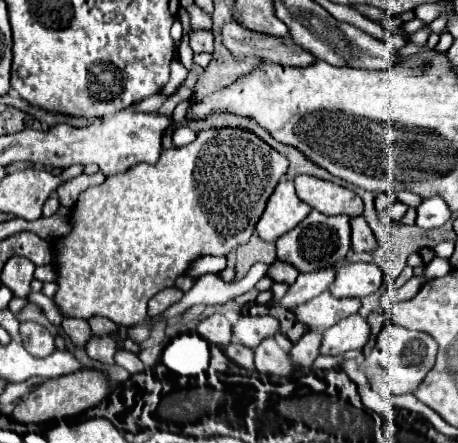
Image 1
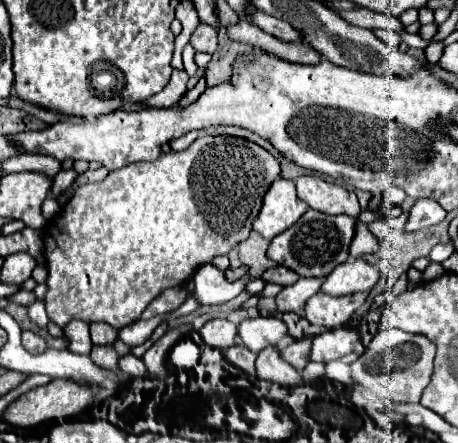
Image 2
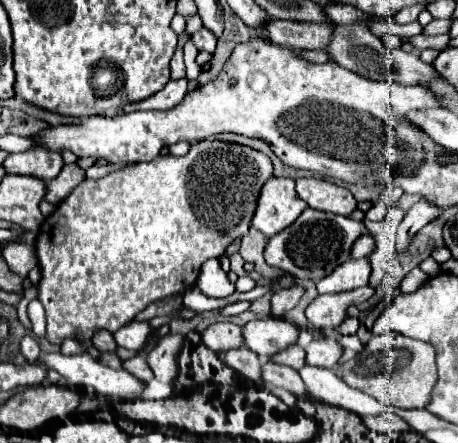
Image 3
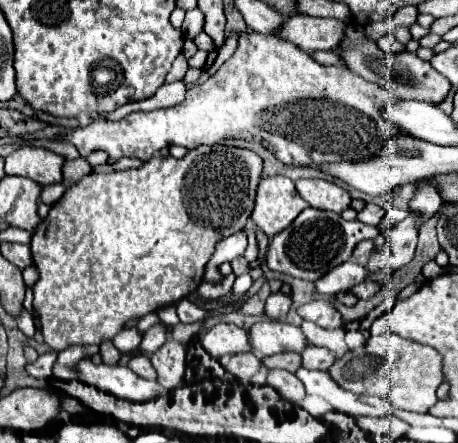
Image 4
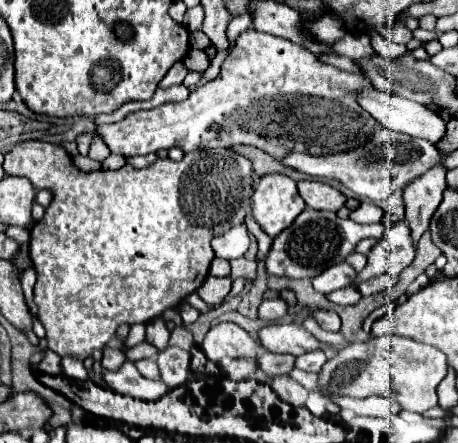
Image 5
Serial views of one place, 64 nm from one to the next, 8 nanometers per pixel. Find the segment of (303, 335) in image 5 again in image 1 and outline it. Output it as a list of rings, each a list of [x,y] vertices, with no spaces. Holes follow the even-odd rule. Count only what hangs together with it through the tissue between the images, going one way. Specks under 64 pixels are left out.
[[[242,316],[234,324],[234,340],[248,348],[256,348],[264,338],[280,332],[280,322],[272,316]]]

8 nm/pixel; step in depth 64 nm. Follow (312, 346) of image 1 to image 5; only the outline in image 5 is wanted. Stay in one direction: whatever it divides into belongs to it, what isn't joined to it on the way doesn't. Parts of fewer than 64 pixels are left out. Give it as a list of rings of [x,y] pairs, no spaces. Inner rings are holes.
[[[264,352],[262,356],[256,358],[256,364],[268,376],[284,376],[284,374],[288,374],[294,368],[294,360],[296,360],[294,356]]]

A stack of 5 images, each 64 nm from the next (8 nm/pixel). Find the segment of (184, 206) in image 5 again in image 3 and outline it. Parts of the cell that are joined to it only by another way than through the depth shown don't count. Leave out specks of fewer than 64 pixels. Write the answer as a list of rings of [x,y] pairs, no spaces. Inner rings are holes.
[[[208,140],[208,142],[200,142],[194,144],[190,148],[190,152],[186,156],[156,156],[150,162],[140,162],[140,164],[132,164],[126,166],[124,170],[112,172],[104,178],[98,180],[82,180],[68,198],[64,198],[56,210],[42,222],[40,232],[36,236],[36,258],[42,270],[42,280],[38,282],[38,300],[42,302],[44,310],[46,310],[46,338],[50,344],[62,344],[62,340],[72,338],[72,340],[82,340],[82,342],[90,342],[92,336],[98,330],[108,330],[108,332],[116,332],[122,326],[126,326],[128,322],[132,322],[132,318],[142,312],[148,304],[164,300],[166,296],[174,296],[174,294],[184,294],[186,290],[190,290],[198,278],[200,266],[214,256],[220,256],[226,248],[226,244],[230,244],[232,240],[238,240],[242,236],[248,234],[248,226],[250,220],[254,216],[256,210],[256,200],[260,194],[260,188],[264,186],[264,182],[272,176],[272,162],[268,156],[264,156],[258,150],[252,150],[248,146],[240,146],[240,144],[230,144],[230,142],[218,142],[218,140]],[[32,148],[26,152],[10,154],[4,160],[4,168],[8,174],[28,174],[34,178],[40,178],[44,182],[56,178],[62,170],[64,162],[62,156],[56,152],[50,152],[46,148]]]

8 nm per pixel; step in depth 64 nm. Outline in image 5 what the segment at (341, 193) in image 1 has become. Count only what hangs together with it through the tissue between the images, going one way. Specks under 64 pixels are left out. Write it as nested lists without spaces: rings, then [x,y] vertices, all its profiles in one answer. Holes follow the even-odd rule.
[[[318,180],[298,182],[298,192],[304,198],[306,206],[312,208],[312,210],[332,210],[332,212],[336,212],[346,202],[346,196],[342,192],[338,192],[336,188],[324,184],[324,182],[318,182]]]

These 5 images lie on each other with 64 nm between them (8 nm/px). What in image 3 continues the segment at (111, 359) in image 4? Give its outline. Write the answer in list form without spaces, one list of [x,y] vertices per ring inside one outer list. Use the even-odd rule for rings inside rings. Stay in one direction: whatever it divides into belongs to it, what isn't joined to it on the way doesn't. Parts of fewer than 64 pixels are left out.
[[[98,332],[94,338],[92,338],[94,346],[100,350],[100,352],[116,352],[116,342],[112,338],[110,332]]]

